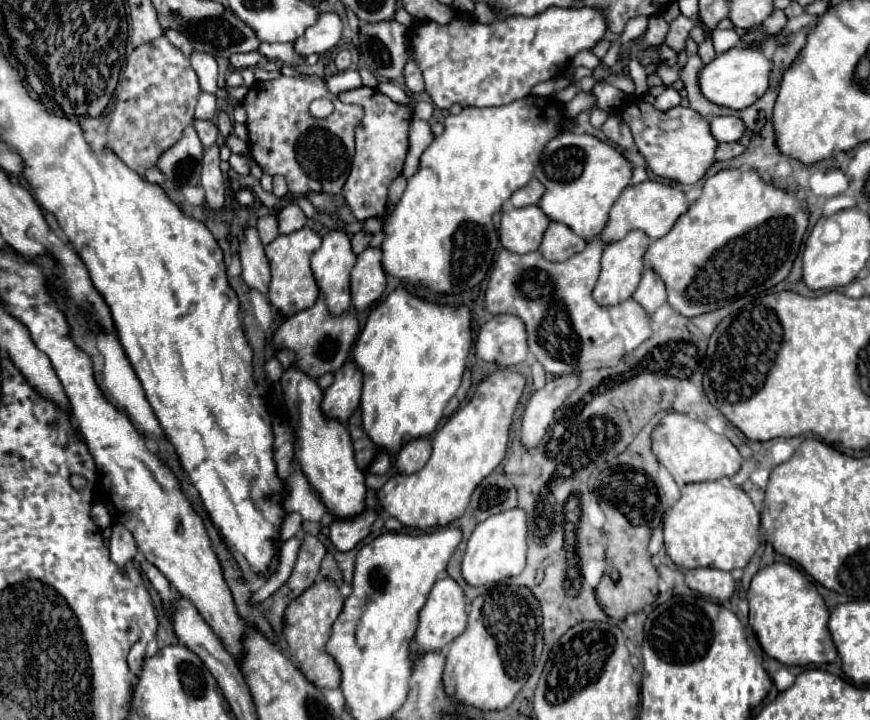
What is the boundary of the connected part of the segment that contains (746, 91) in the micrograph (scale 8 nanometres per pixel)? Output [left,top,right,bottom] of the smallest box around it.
[699,47,771,109]

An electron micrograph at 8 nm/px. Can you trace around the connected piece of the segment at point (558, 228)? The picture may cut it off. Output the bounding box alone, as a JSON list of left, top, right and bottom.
[541,223,587,261]

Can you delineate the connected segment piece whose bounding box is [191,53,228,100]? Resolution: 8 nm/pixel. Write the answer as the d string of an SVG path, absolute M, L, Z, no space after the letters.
M193 53L191 55L191 67L195 69L195 73L199 77L201 91L227 100L227 91L217 87L217 63L213 57L207 57L207 53Z

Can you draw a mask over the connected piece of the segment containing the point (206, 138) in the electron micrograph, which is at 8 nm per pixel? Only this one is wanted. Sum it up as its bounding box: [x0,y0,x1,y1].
[193,121,219,147]

